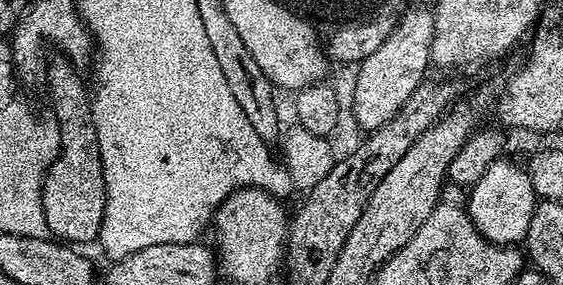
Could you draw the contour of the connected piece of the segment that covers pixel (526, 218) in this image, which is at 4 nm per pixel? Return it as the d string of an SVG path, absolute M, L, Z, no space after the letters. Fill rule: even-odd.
M499 160L488 164L488 172L484 172L484 176L480 176L480 180L476 180L474 186L469 187L470 206L468 205L468 213L470 219L474 222L474 227L482 233L489 242L494 242L497 246L512 246L515 244L525 243L526 233L528 232L528 224L532 224L532 212L536 205L536 195L530 179L529 169L513 166L507 160Z

